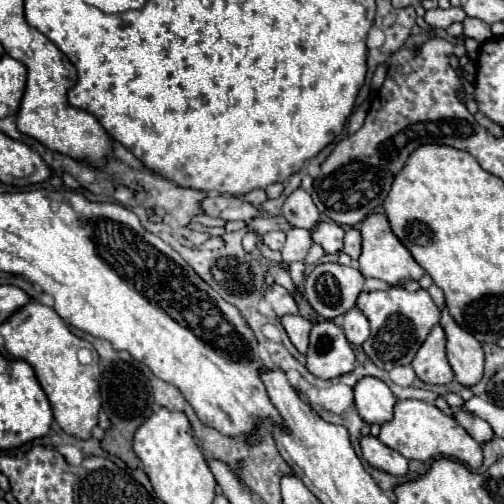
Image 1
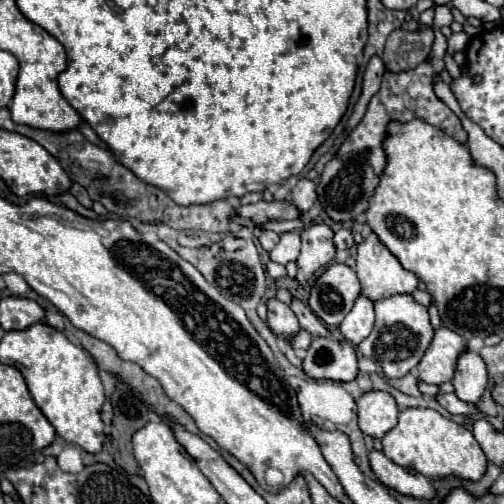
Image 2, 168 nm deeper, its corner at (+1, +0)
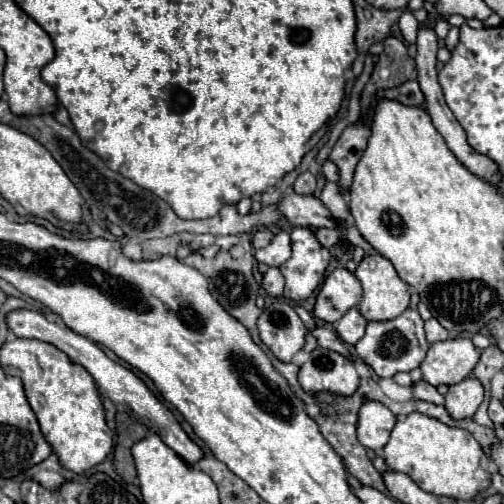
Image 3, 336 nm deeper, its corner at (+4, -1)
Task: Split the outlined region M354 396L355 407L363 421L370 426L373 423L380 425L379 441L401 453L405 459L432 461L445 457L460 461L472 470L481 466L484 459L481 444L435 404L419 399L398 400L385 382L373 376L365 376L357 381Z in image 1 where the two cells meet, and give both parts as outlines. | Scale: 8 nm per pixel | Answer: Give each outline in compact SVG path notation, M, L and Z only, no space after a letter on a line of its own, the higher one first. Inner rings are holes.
M373 376L362 377L355 384L354 396L357 412L368 425L382 425L393 418L398 399L381 379Z
M419 399L397 400L393 418L380 425L379 441L401 453L407 460L432 461L445 457L460 461L477 470L483 462L481 444L473 439L453 417L449 417L435 404Z

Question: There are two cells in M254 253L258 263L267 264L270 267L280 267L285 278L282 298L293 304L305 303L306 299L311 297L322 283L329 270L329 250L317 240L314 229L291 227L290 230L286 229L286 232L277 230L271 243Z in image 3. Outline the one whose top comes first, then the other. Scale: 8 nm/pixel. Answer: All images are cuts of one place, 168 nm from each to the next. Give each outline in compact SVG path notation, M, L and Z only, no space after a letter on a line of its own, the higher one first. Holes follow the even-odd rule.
M291 227L289 233L292 254L280 266L285 278L282 298L293 304L305 303L327 275L330 253L317 240L314 229Z
M286 229L286 232L277 230L271 243L254 253L258 263L267 264L270 267L280 267L289 260L292 254L289 230Z

